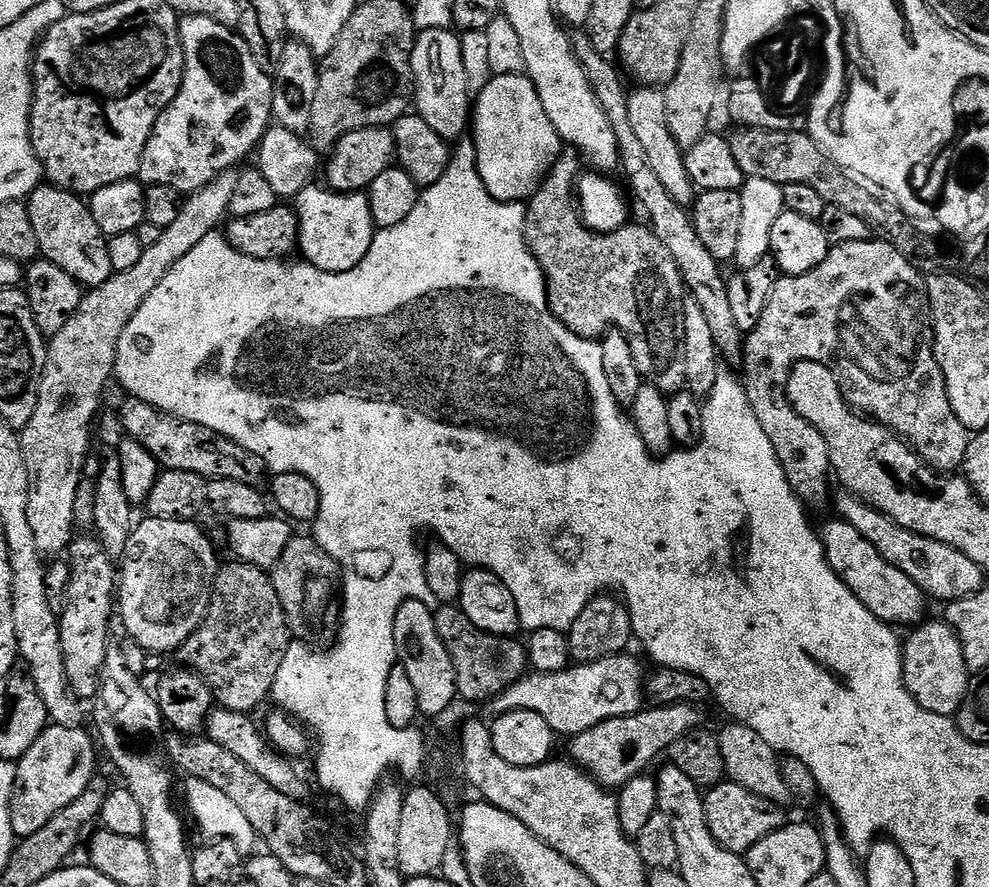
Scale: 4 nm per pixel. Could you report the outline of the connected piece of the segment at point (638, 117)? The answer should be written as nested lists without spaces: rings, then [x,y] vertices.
[[[636,86],[636,89],[632,88],[627,95],[630,126],[634,128],[635,136],[642,142],[643,149],[646,150],[647,161],[650,162],[651,169],[654,170],[654,174],[658,176],[674,202],[683,206],[691,205],[698,192],[686,168],[685,153],[668,129],[666,98],[663,91],[656,86]]]

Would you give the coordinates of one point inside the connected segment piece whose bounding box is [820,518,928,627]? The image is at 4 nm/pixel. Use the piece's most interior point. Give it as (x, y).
(893, 597)

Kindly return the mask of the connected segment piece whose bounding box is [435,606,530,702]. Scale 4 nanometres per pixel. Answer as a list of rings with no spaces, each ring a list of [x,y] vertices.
[[[440,606],[435,609],[438,634],[452,659],[456,675],[456,691],[468,700],[491,702],[505,692],[511,684],[529,671],[528,649],[519,639],[491,636],[478,630],[456,606]]]

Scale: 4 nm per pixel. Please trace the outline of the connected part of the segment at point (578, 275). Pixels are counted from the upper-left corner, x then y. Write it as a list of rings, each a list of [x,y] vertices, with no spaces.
[[[572,150],[565,151],[526,204],[524,237],[533,258],[544,272],[548,307],[571,332],[586,340],[603,337],[609,330],[620,332],[630,342],[630,350],[634,350],[634,362],[638,362],[641,377],[665,394],[679,392],[685,387],[689,374],[684,345],[686,289],[678,262],[651,227],[643,228],[640,224],[629,222],[613,232],[593,232],[587,228],[578,207],[578,181],[581,175],[579,155]]]

